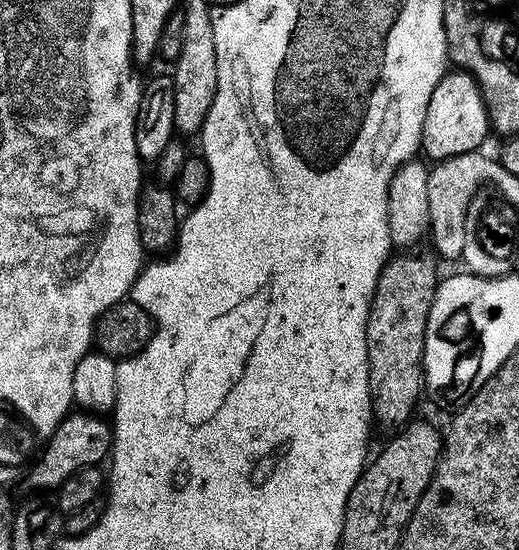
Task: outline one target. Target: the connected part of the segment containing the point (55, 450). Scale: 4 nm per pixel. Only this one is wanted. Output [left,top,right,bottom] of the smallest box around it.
[29,410,113,490]

